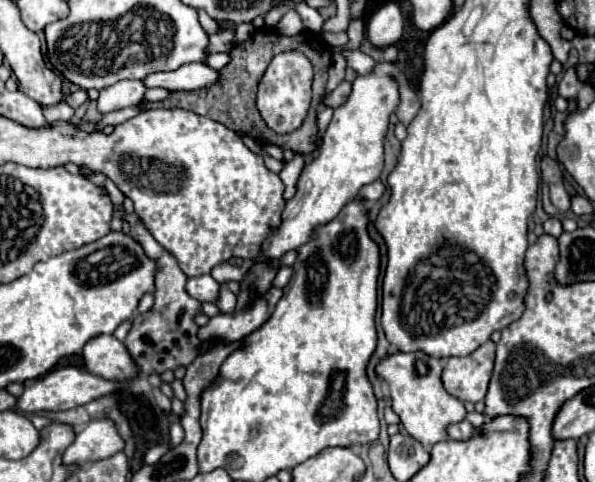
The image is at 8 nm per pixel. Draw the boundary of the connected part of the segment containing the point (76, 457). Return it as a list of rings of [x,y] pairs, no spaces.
[[[94,420],[90,422],[66,448],[62,462],[64,466],[84,466],[114,456],[124,448],[124,440],[118,436],[112,420]]]

